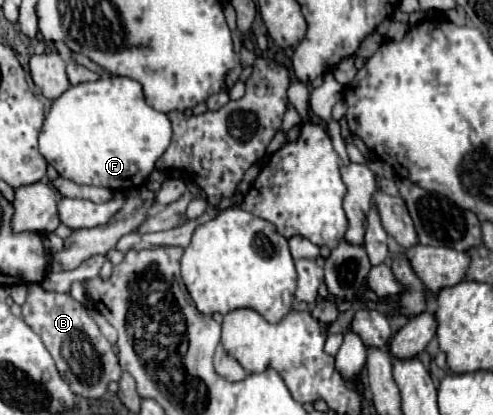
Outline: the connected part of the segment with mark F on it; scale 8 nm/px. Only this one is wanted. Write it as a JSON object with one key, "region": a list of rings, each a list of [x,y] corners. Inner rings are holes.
{"region":[[[103,75],[97,81],[71,85],[63,95],[53,99],[39,133],[39,151],[55,171],[81,185],[107,187],[111,191],[129,191],[141,187],[155,167],[155,161],[171,143],[171,123],[165,113],[149,107],[143,99],[141,85],[129,77]]]}

